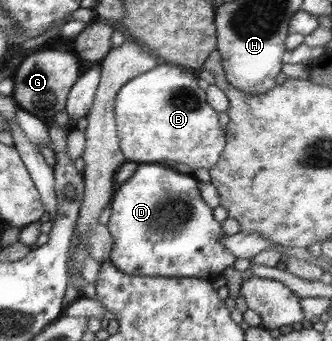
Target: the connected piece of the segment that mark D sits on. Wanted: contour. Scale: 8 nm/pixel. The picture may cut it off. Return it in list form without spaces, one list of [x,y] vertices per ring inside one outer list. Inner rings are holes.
[[[153,163],[139,165],[133,175],[119,185],[109,207],[111,213],[106,228],[113,240],[110,262],[127,275],[213,280],[221,277],[220,273],[235,261],[235,256],[221,244],[225,232],[214,218],[212,208],[202,199],[198,183],[187,174],[177,173],[176,169],[165,169]]]

